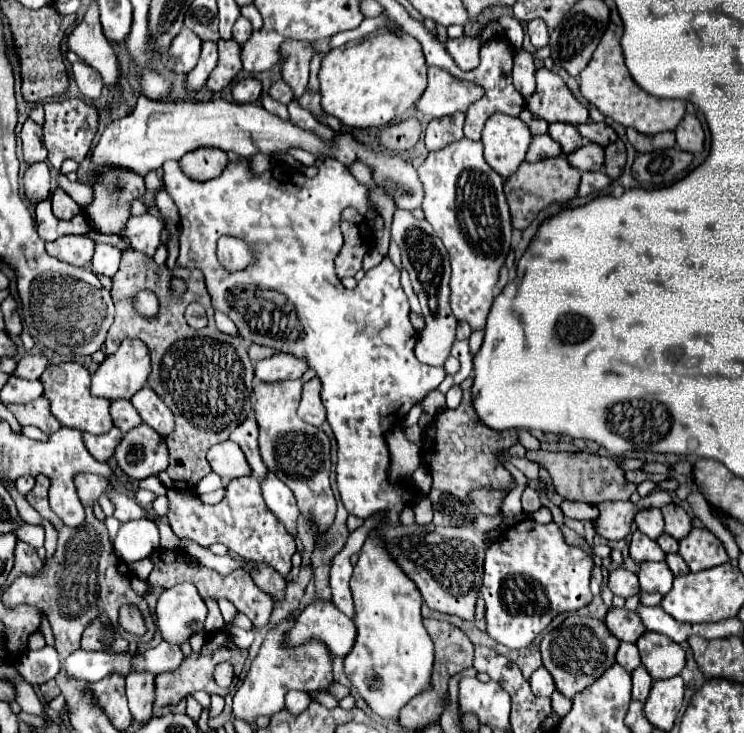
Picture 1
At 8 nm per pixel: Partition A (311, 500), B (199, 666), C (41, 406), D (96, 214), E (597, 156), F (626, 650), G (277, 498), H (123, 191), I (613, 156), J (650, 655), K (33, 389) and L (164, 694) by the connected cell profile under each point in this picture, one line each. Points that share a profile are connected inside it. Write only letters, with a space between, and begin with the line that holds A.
A
B L
C
D H
E
F
G
I
J
K

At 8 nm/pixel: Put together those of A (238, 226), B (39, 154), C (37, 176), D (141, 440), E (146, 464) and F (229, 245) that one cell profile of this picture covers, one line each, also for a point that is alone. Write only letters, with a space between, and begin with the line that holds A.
A
B
C
D E
F

